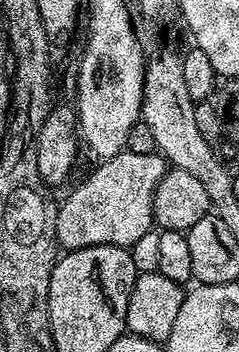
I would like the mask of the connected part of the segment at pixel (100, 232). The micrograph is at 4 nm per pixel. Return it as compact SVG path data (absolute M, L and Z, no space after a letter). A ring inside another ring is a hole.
M127 150L114 157L101 159L96 169L69 194L59 201L56 210L56 243L61 249L89 248L90 246L118 246L131 249L142 234L153 231L152 198L166 171L166 161L156 152L134 154Z

